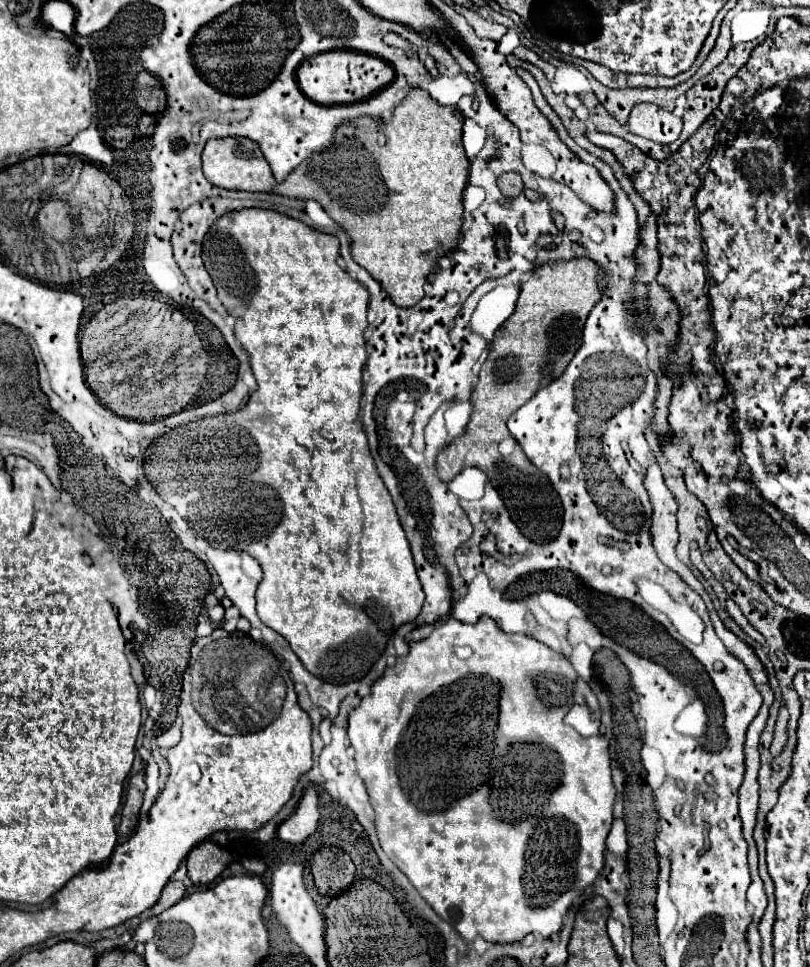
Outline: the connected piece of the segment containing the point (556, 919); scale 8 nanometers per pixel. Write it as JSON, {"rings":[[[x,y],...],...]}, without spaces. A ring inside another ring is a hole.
{"rings":[[[482,616],[476,624],[462,624],[456,618],[448,618],[440,628],[420,640],[410,642],[410,654],[398,656],[392,668],[384,670],[384,676],[374,682],[370,694],[362,698],[360,706],[350,712],[350,726],[348,738],[354,748],[356,772],[364,780],[370,804],[376,812],[376,830],[382,848],[386,850],[388,858],[408,876],[412,886],[420,892],[420,896],[432,906],[432,910],[452,924],[456,932],[472,942],[476,936],[482,936],[486,942],[496,944],[514,944],[522,942],[520,938],[528,934],[540,934],[550,938],[558,934],[562,928],[562,918],[570,910],[576,896],[580,896],[588,886],[592,886],[602,868],[604,868],[604,852],[606,852],[606,836],[612,826],[612,808],[616,800],[616,788],[612,782],[612,768],[610,768],[610,754],[608,754],[608,740],[604,730],[598,736],[582,738],[572,726],[566,726],[562,720],[572,704],[586,704],[592,710],[598,710],[598,698],[584,682],[578,678],[576,670],[572,668],[570,660],[564,654],[554,652],[552,648],[544,646],[542,642],[524,636],[524,634],[506,634],[498,628],[498,624]],[[526,746],[538,746],[538,752],[532,754],[514,754]],[[556,868],[560,872],[576,872],[576,874],[550,874]]]}

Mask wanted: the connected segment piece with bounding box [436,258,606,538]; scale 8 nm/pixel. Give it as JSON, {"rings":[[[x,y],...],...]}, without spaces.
{"rings":[[[582,258],[582,260],[570,260],[570,262],[552,262],[552,264],[544,264],[544,266],[536,266],[530,280],[526,280],[522,284],[520,290],[520,298],[516,304],[514,314],[502,324],[502,328],[498,328],[492,344],[490,344],[490,352],[486,362],[482,364],[482,370],[478,374],[478,384],[472,392],[472,420],[466,426],[466,432],[462,436],[458,436],[456,440],[452,440],[436,458],[436,468],[438,468],[438,476],[444,482],[450,482],[456,474],[460,474],[464,468],[468,466],[476,466],[480,470],[486,472],[486,476],[490,478],[492,486],[500,492],[506,510],[510,512],[512,520],[522,520],[524,526],[538,526],[540,530],[544,530],[544,538],[546,538],[546,526],[558,526],[562,524],[562,504],[560,498],[556,494],[556,490],[552,488],[550,480],[536,470],[536,466],[532,466],[532,462],[528,462],[528,458],[524,458],[524,452],[514,446],[512,454],[502,454],[500,452],[500,444],[510,438],[508,436],[508,428],[506,428],[506,420],[520,408],[524,406],[540,388],[548,386],[550,382],[554,382],[556,378],[562,376],[562,372],[566,370],[568,362],[574,358],[576,350],[582,344],[582,328],[584,322],[590,314],[590,310],[598,304],[598,300],[602,298],[602,290],[600,290],[600,282],[604,282],[606,272],[592,260]]]}

